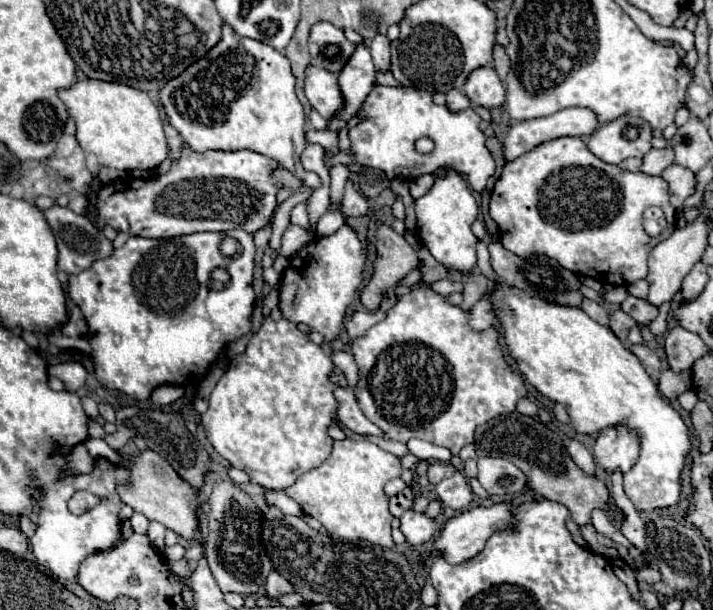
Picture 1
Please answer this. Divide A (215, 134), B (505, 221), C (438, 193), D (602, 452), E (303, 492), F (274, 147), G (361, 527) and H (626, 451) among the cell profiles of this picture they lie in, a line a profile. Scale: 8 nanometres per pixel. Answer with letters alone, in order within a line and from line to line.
A F
B
C
D H
E G

